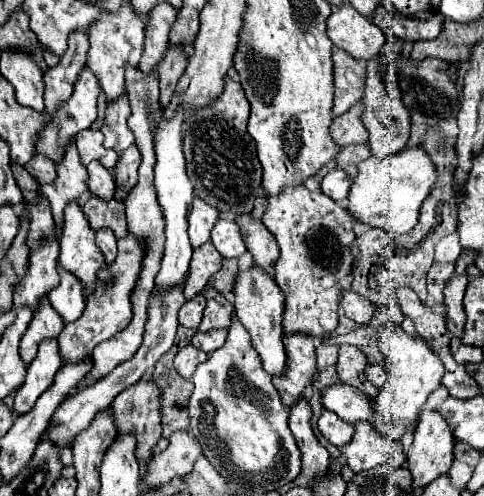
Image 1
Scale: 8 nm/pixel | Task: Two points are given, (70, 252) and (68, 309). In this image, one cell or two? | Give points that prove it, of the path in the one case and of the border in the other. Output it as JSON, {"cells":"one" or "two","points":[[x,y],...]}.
{"cells":"two","points":[[58,264],[62,267],[62,270],[68,271],[68,274],[74,275],[74,278],[77,278],[78,282],[82,283],[84,296],[87,297]]}

